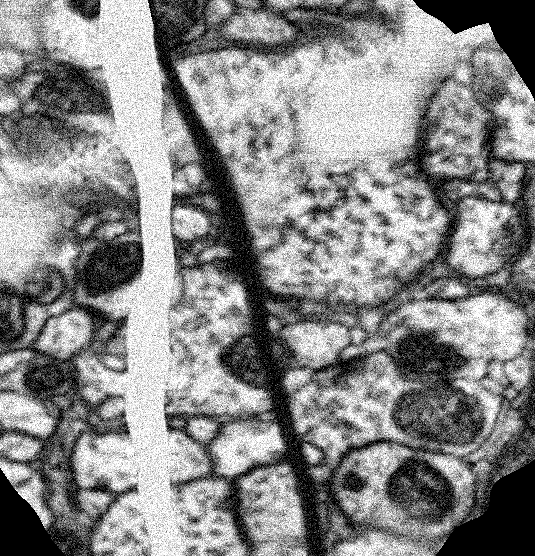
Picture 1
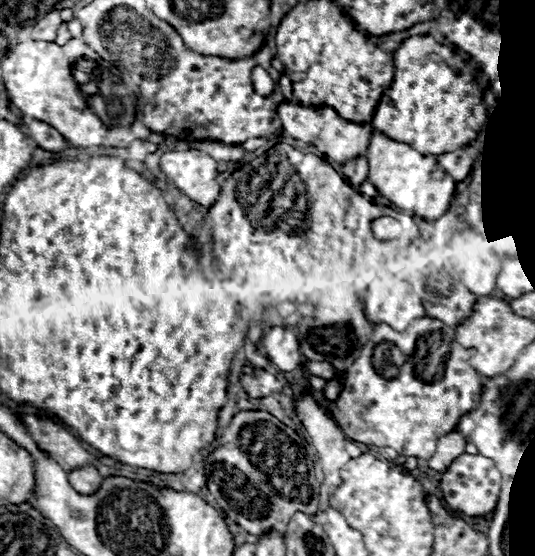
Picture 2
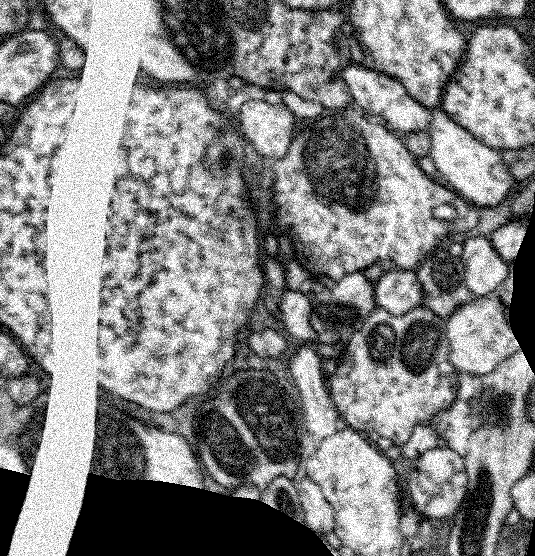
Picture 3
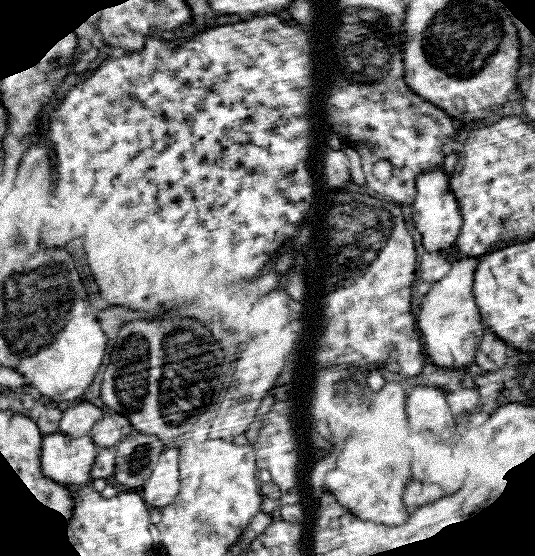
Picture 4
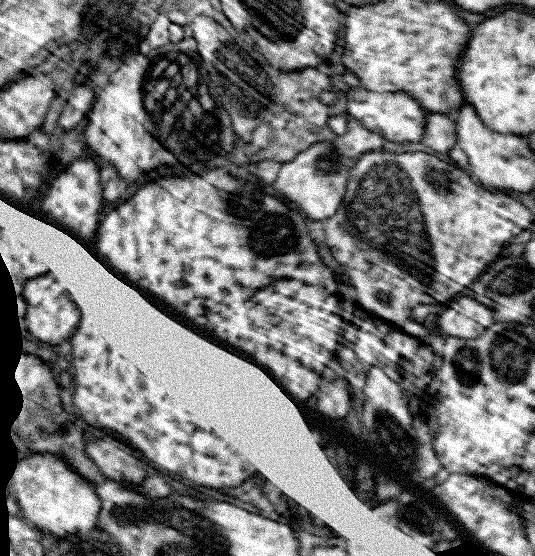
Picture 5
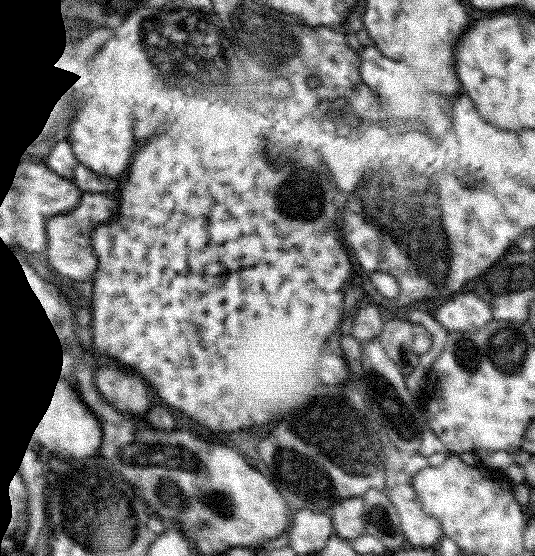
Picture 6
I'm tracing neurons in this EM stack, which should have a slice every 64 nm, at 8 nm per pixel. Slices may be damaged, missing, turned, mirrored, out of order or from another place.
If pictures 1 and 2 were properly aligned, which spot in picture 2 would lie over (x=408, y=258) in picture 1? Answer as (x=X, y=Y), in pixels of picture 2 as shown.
(x=63, y=183)

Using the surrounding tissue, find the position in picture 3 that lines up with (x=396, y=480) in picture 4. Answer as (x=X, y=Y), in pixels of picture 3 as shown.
(x=497, y=318)

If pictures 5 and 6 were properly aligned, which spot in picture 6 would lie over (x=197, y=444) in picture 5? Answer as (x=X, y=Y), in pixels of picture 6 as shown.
(x=210, y=388)

